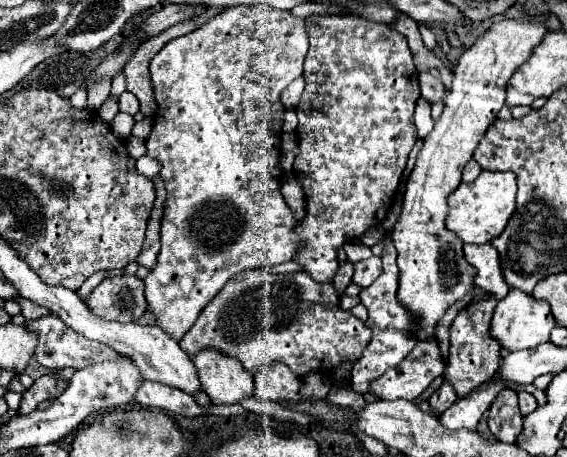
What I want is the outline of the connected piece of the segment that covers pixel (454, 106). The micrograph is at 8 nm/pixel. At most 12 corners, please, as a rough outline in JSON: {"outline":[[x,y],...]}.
{"outline":[[501,16],[455,66],[391,238],[415,340],[473,286],[447,198],[547,28]]}

